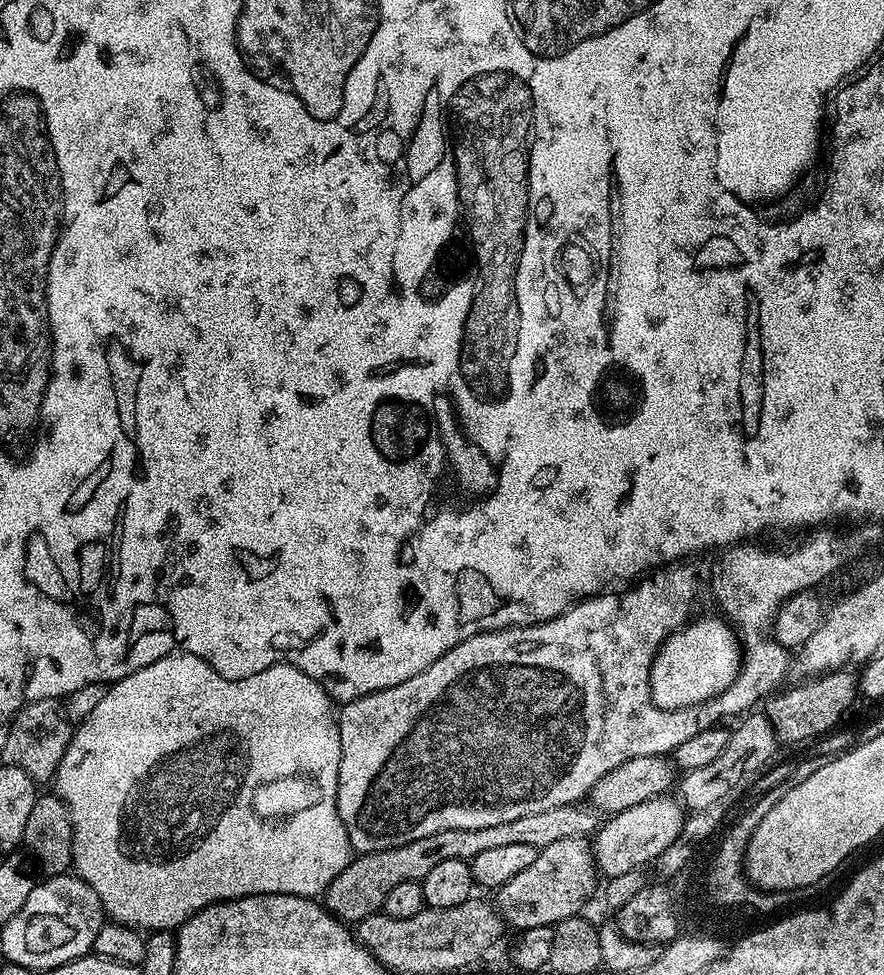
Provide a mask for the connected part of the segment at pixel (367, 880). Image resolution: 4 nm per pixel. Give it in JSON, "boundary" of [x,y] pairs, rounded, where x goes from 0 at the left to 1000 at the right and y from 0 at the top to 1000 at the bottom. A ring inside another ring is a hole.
{"boundary":[[[662,824],[641,825],[640,827],[626,827],[623,831],[612,831],[610,835],[594,835],[592,839],[581,839],[581,843],[568,843],[564,847],[550,847],[550,851],[495,851],[495,855],[485,855],[483,859],[468,859],[468,864],[459,864],[459,868],[446,868],[441,872],[428,872],[426,874],[413,874],[404,877],[373,905],[373,909],[364,916],[364,926],[381,944],[393,946],[402,950],[415,939],[424,939],[431,934],[437,925],[437,917],[441,917],[445,909],[450,909],[455,905],[465,903],[480,903],[495,884],[509,884],[514,880],[533,883],[541,880],[549,872],[567,870],[568,868],[604,868],[613,871],[622,868],[622,864],[636,864],[636,859],[665,859],[678,850],[681,844],[680,834],[673,829],[664,827]]]}

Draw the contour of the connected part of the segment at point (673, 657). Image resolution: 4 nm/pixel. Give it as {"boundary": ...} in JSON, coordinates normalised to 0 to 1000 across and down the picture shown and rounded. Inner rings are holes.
{"boundary":[[[818,634],[787,636],[757,650],[735,687],[738,719],[745,726],[767,728],[799,720],[830,699],[837,686],[839,662],[831,644]]]}

